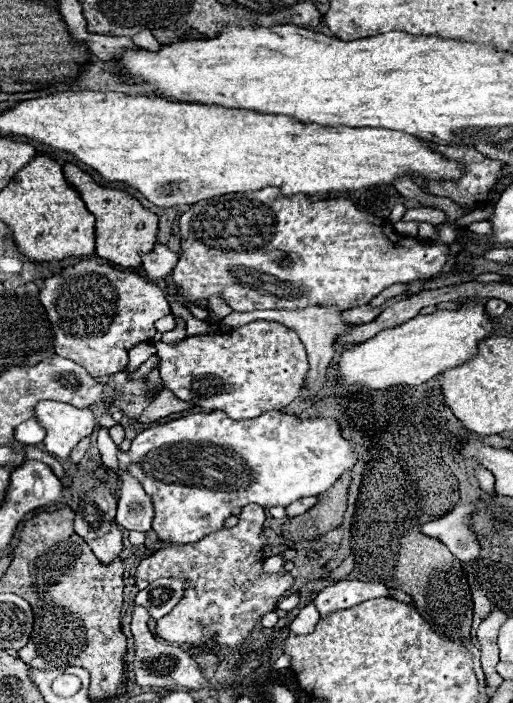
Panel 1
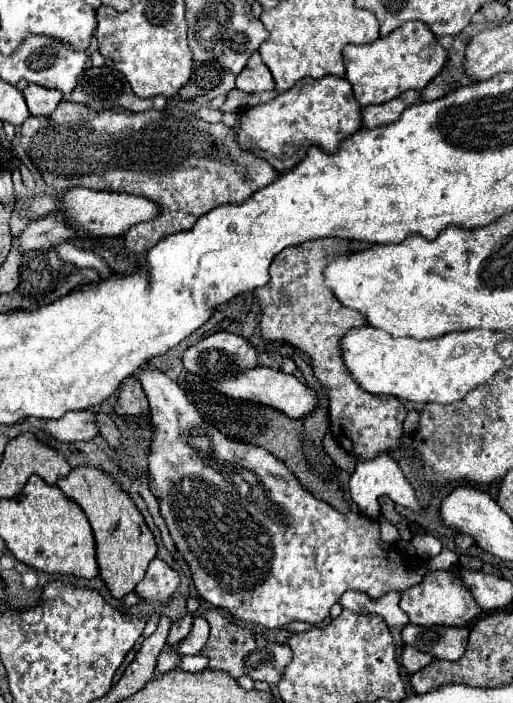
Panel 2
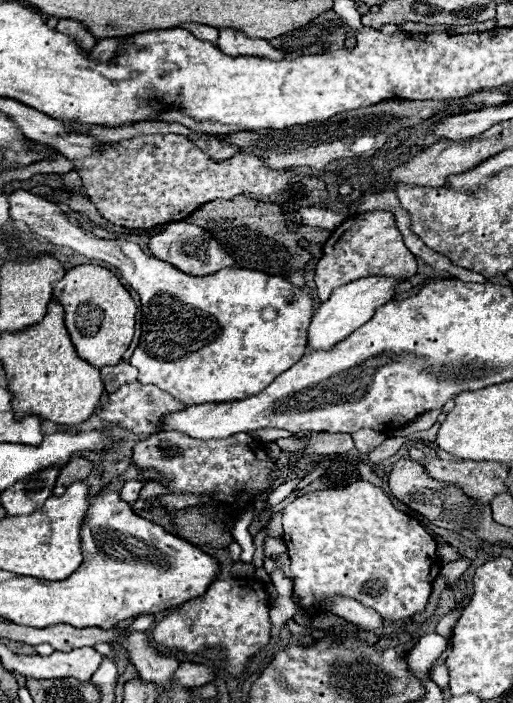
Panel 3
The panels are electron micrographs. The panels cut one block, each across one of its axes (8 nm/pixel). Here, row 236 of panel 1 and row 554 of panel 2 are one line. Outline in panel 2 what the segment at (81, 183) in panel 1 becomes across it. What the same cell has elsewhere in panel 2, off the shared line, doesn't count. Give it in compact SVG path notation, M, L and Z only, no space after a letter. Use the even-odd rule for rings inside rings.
M90 464L74 468L66 478L58 480L58 488L70 500L78 502L88 516L96 538L96 560L100 576L114 598L124 598L144 578L150 560L156 556L156 542L144 522L144 516L140 514L128 492L124 492L112 476Z

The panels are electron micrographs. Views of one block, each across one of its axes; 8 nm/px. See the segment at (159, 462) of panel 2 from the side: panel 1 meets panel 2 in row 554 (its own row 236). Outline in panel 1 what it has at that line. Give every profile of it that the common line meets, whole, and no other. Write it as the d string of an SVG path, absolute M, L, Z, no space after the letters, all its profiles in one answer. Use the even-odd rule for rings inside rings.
M270 186L246 194L222 194L218 198L196 202L180 216L178 224L182 254L172 270L172 282L178 286L178 292L186 302L202 302L212 294L222 294L234 312L268 308L302 310L306 306L332 304L340 310L350 310L368 302L370 306L382 306L386 300L404 294L406 284L438 274L448 260L446 244L430 244L398 234L390 236L390 226L386 222L358 210L348 198L312 200L306 194L286 198L278 188ZM252 274L270 274L276 280L252 280Z

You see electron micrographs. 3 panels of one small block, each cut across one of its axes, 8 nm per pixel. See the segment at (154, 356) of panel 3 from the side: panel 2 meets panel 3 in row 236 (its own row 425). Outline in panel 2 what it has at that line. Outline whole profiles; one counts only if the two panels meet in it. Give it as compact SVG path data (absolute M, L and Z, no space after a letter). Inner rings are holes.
M92 410L82 412L66 412L66 416L58 420L46 420L44 432L50 436L62 440L62 442L74 442L74 440L92 440L100 436L100 430L96 426L96 414Z

